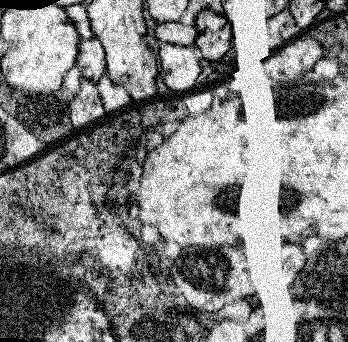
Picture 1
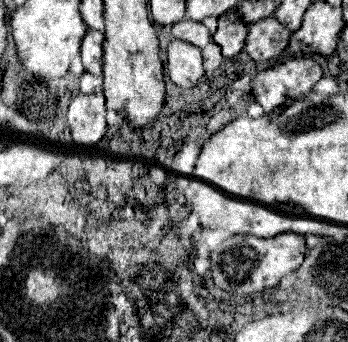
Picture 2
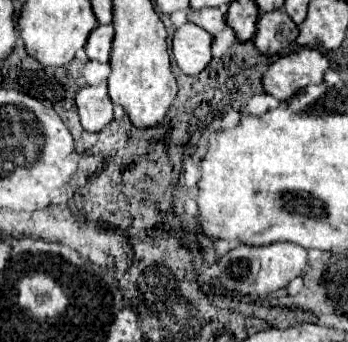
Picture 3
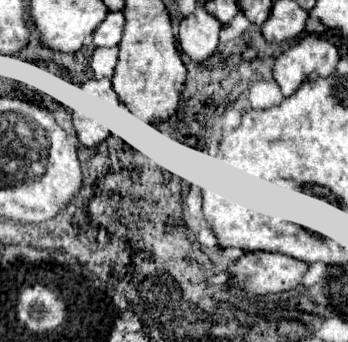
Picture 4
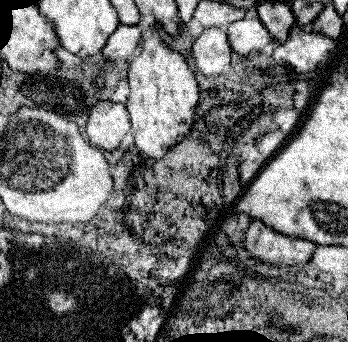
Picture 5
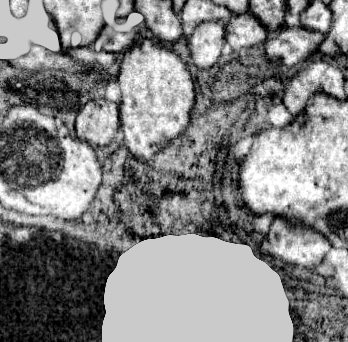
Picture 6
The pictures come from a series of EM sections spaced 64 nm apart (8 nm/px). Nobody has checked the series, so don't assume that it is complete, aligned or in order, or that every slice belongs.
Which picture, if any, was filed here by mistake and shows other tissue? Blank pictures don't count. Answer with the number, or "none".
none

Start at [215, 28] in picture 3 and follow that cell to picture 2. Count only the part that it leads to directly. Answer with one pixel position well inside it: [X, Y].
[197, 34]

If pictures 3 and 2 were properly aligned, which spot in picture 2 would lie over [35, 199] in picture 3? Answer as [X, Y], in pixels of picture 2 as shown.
[43, 174]

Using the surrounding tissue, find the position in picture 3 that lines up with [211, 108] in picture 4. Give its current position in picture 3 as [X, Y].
[207, 118]

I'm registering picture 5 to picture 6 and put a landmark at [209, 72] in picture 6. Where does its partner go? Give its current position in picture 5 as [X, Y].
[219, 78]

